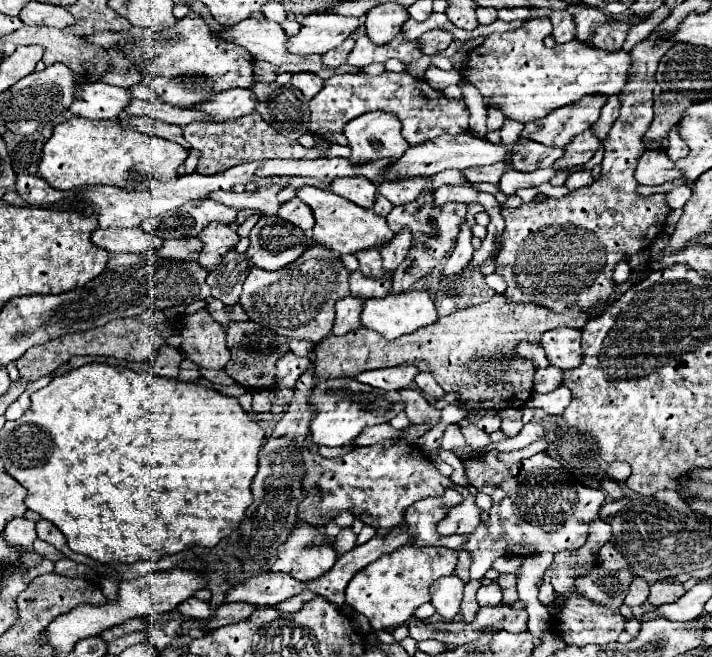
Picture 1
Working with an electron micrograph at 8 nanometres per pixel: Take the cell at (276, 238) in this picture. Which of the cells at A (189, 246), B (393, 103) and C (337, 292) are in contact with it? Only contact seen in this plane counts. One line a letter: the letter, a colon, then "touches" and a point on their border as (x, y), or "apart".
A: apart
B: apart
C: touches (284, 265)

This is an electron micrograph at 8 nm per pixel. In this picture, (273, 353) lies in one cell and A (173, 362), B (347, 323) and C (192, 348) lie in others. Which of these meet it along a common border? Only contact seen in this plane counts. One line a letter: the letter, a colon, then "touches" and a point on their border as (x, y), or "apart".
A: apart
B: apart
C: touches (227, 347)

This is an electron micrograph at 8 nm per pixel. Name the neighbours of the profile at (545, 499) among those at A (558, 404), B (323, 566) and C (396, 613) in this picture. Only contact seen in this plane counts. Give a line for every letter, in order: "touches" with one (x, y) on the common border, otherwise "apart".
A: apart
B: touches (301, 580)
C: touches (390, 553)

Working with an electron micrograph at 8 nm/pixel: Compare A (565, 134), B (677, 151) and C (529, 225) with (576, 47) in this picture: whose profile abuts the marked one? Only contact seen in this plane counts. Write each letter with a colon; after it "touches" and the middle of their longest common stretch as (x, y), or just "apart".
A: touches (566, 105)
B: apart
C: touches (626, 73)

